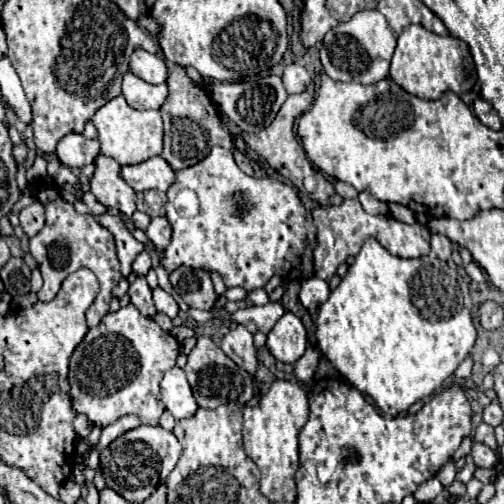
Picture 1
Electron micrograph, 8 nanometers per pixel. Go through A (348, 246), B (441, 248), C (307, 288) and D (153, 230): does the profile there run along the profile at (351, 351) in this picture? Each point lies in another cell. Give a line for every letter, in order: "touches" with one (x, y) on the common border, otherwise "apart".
A: touches (387, 250)
B: touches (437, 257)
C: touches (323, 302)
D: apart

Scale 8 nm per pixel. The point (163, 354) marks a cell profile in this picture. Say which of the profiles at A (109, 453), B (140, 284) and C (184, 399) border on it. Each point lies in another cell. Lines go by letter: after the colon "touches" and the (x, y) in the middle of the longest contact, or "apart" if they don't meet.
A: touches (149, 425)
B: touches (139, 311)
C: touches (159, 386)

